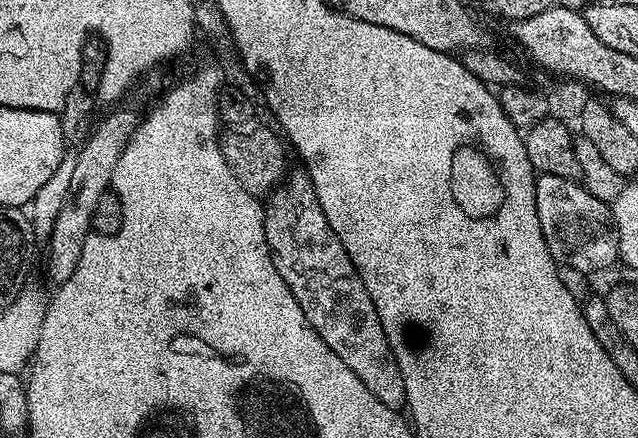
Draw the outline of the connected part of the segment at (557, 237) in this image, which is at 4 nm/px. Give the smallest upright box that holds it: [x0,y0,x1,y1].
[536,174,620,275]

